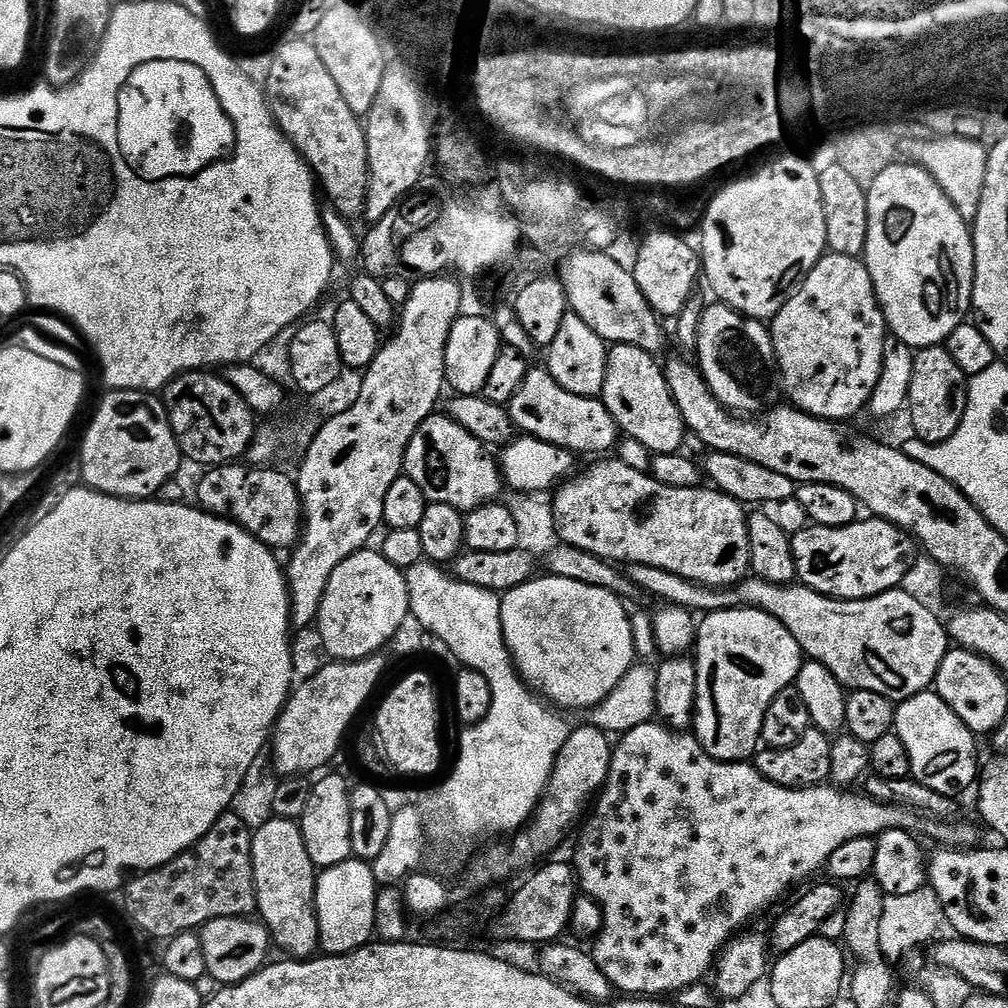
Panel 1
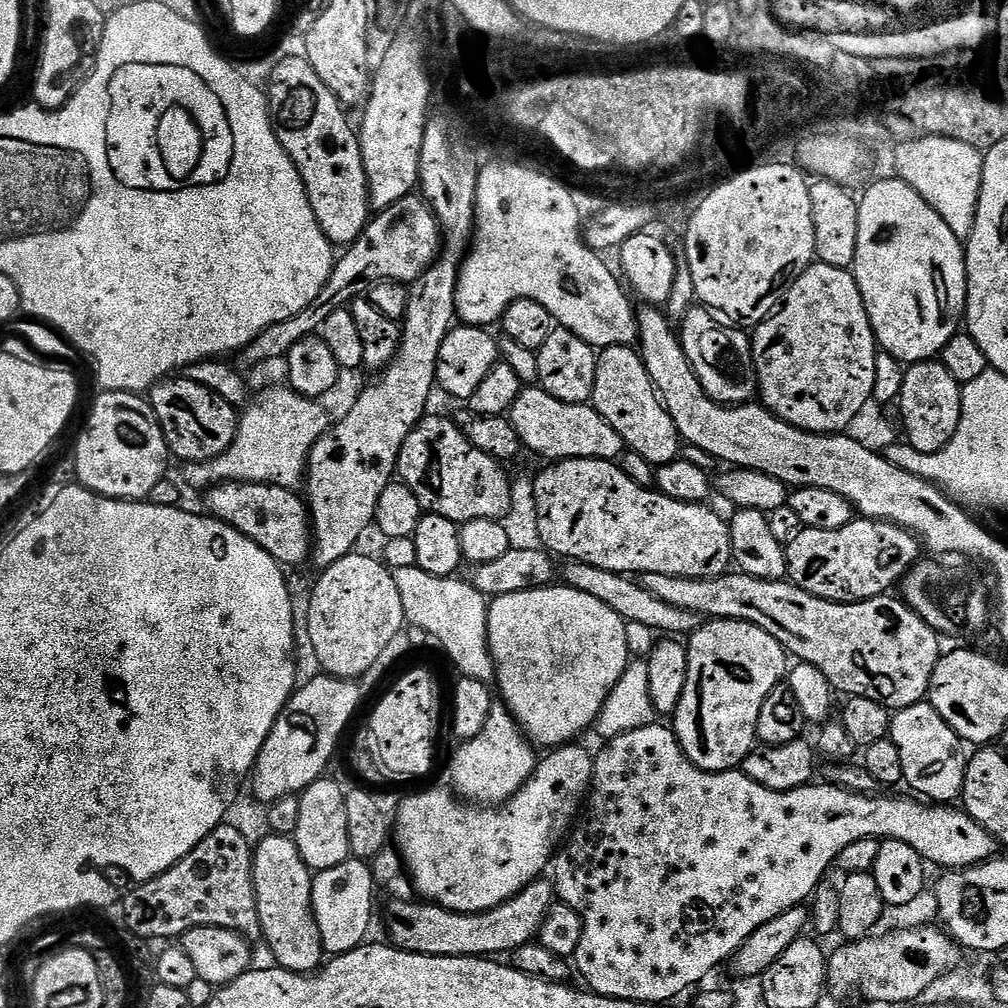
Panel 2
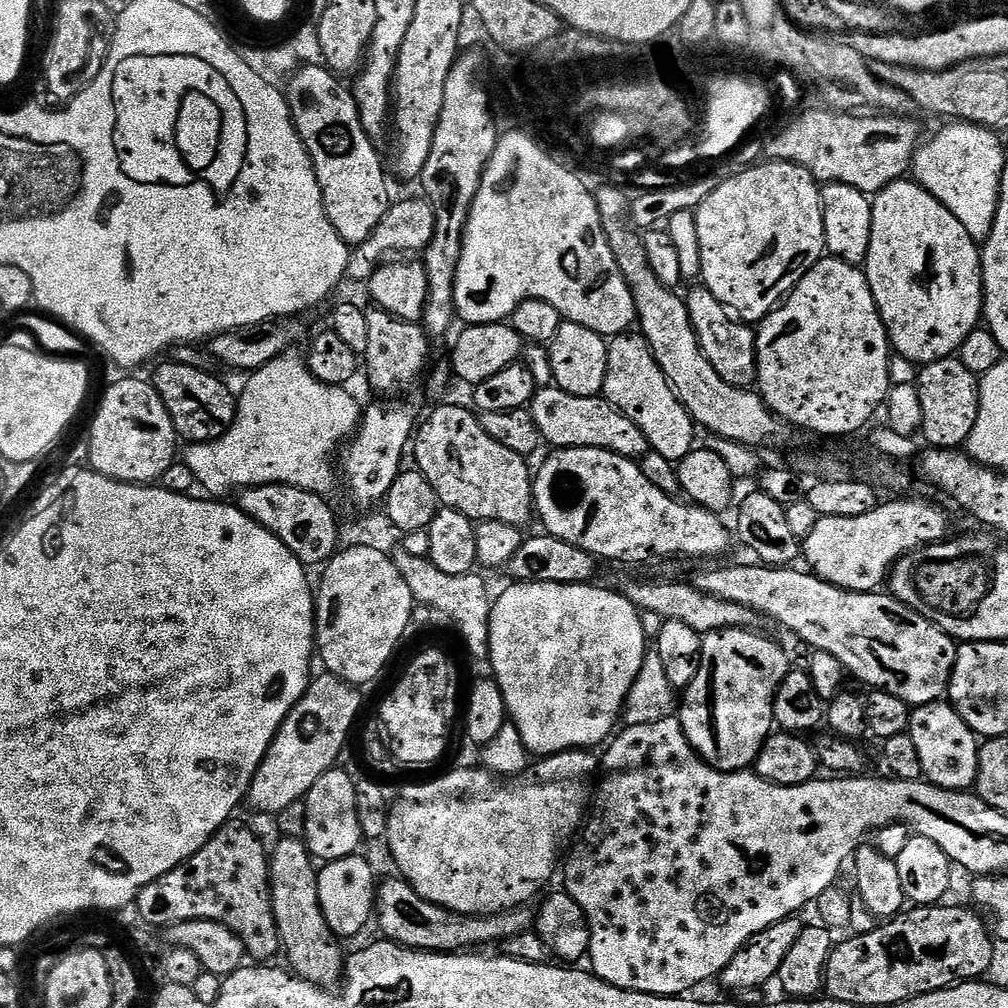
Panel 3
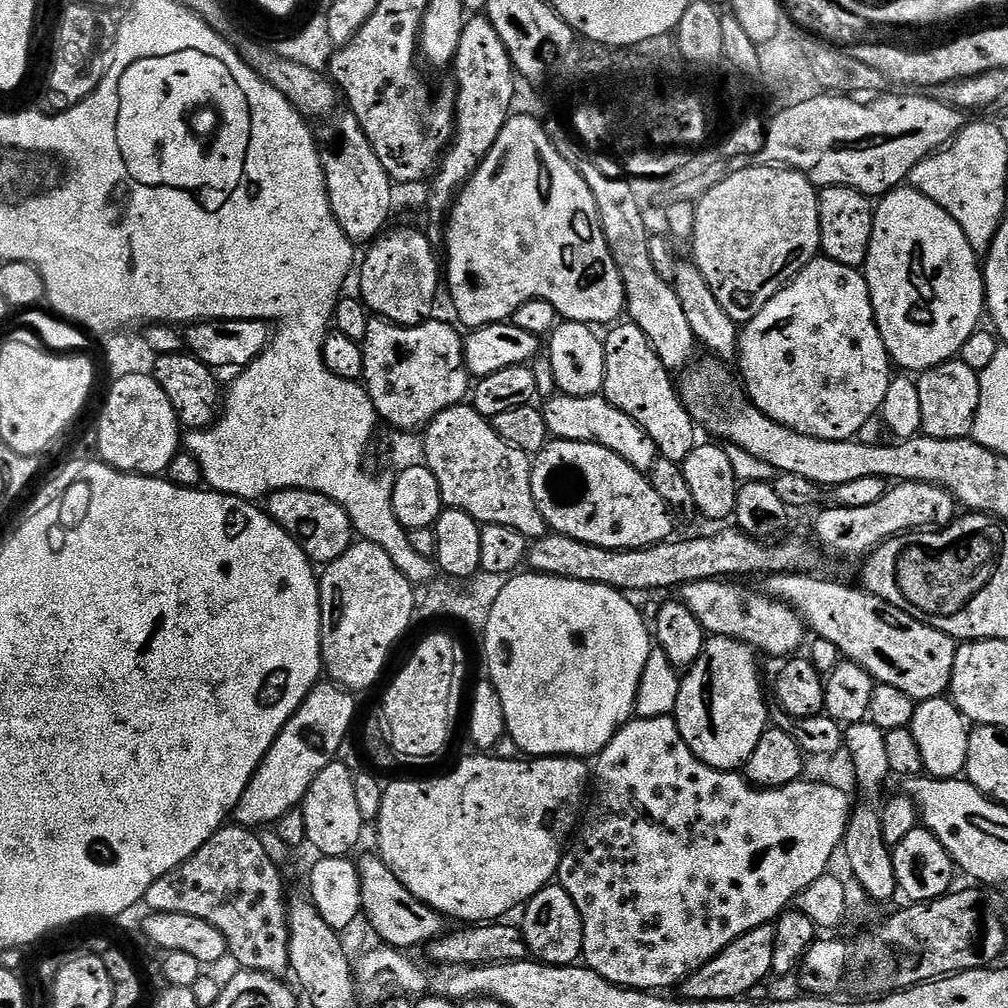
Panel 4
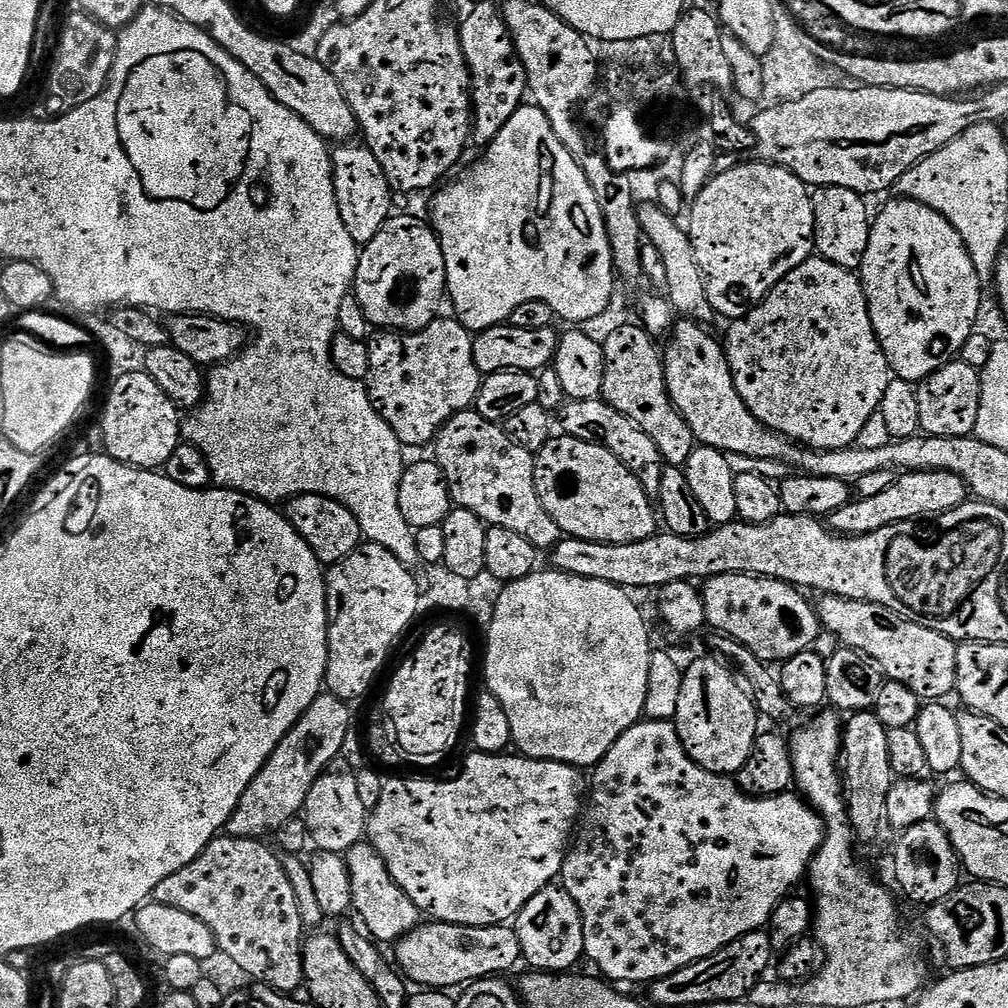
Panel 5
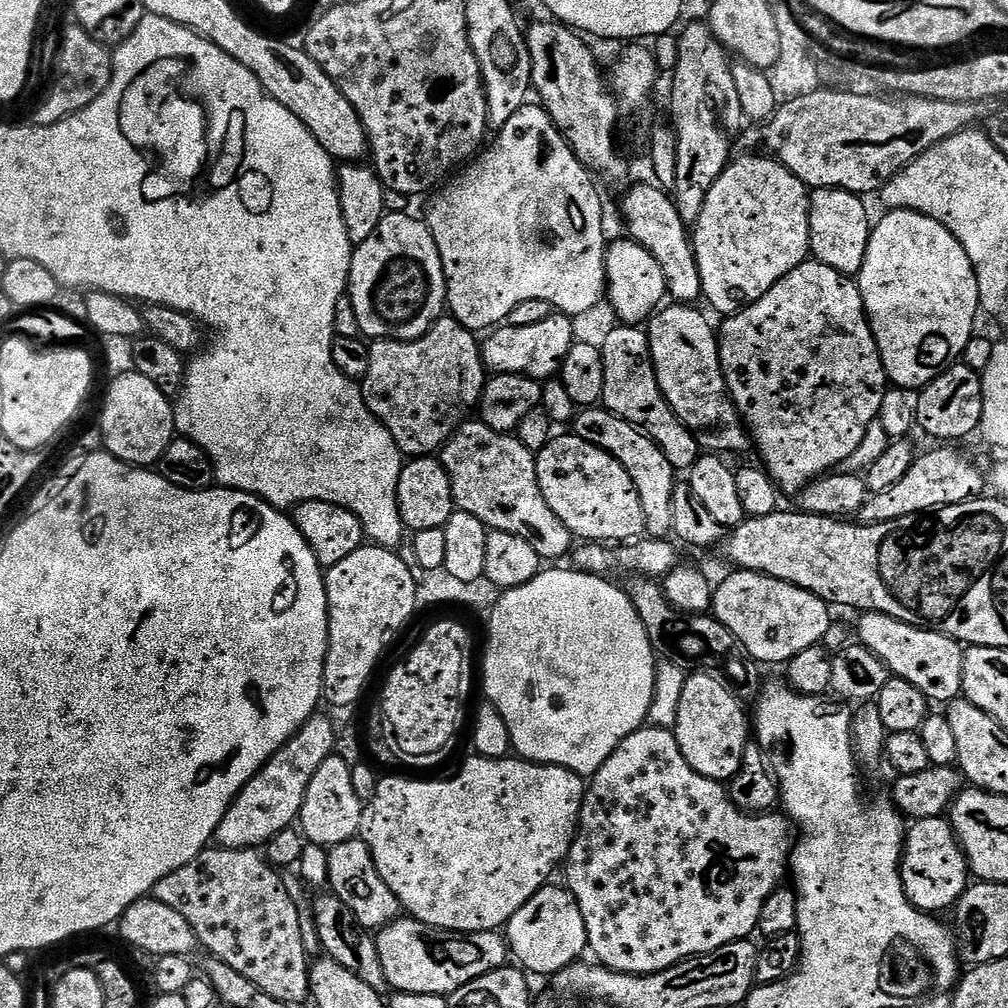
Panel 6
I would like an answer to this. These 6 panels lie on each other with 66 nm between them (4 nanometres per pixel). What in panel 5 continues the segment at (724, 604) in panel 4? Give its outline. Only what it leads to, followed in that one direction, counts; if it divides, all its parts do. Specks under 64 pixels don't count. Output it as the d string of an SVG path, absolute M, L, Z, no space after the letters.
M738 572L709 576L702 584L707 627L737 640L765 662L783 662L813 647L822 625L814 604L801 589L766 576L741 576Z

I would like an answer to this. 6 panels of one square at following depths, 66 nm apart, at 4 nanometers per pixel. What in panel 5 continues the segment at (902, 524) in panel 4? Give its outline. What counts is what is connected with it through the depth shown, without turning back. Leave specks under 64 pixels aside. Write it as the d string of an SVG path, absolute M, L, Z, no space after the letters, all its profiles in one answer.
M905 472L897 475L896 481L886 490L882 490L882 494L874 494L874 498L862 496L842 506L842 510L838 510L830 518L830 524L837 533L861 536L898 522L907 520L920 522L925 518L935 518L941 512L948 512L951 508L965 503L969 496L968 486L961 476L949 472Z

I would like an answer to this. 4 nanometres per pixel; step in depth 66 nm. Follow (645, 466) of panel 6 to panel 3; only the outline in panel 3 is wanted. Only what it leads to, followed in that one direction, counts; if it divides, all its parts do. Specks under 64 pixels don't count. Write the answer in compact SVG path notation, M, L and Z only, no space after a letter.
M555 386L537 388L530 411L540 431L541 441L553 449L601 448L617 452L619 456L643 458L650 451L646 434L603 398L595 396L568 396Z

